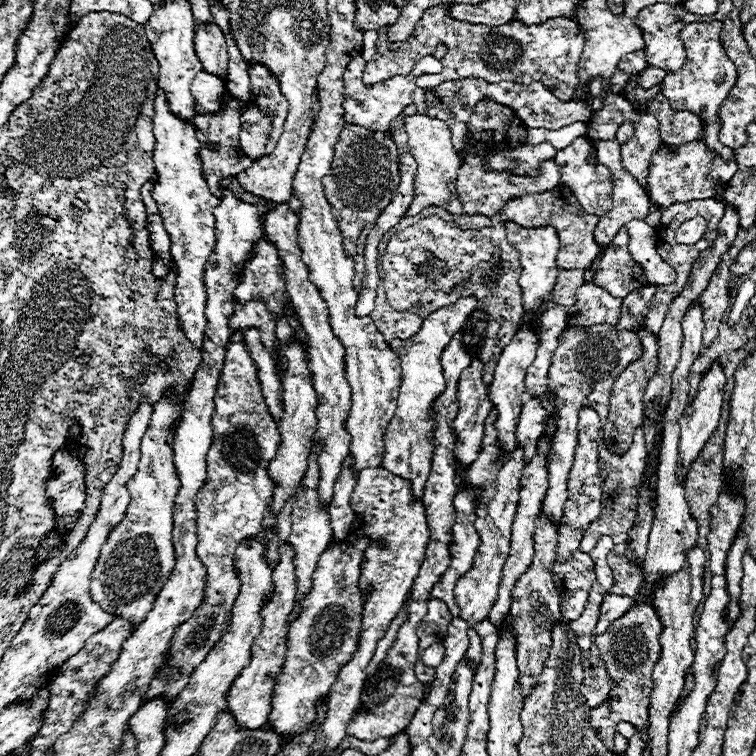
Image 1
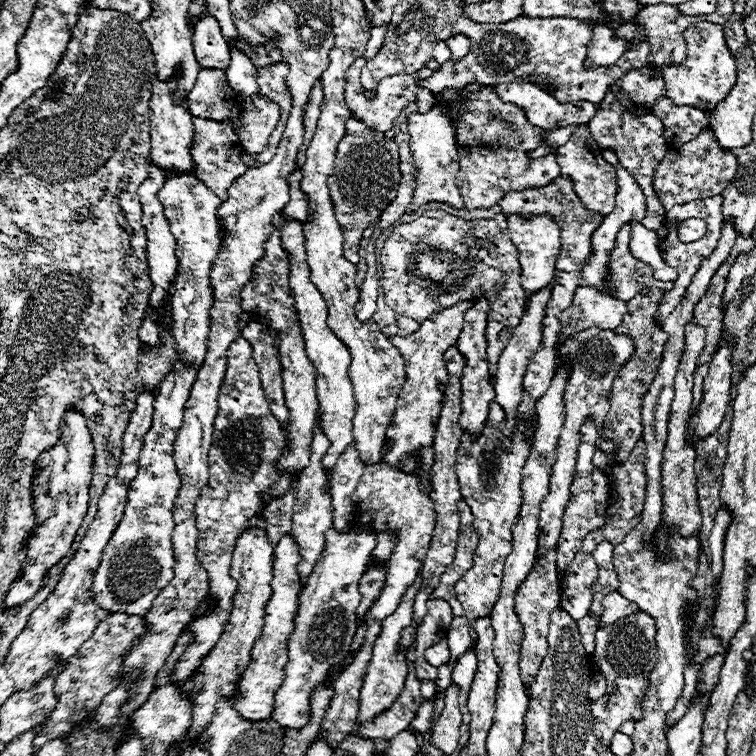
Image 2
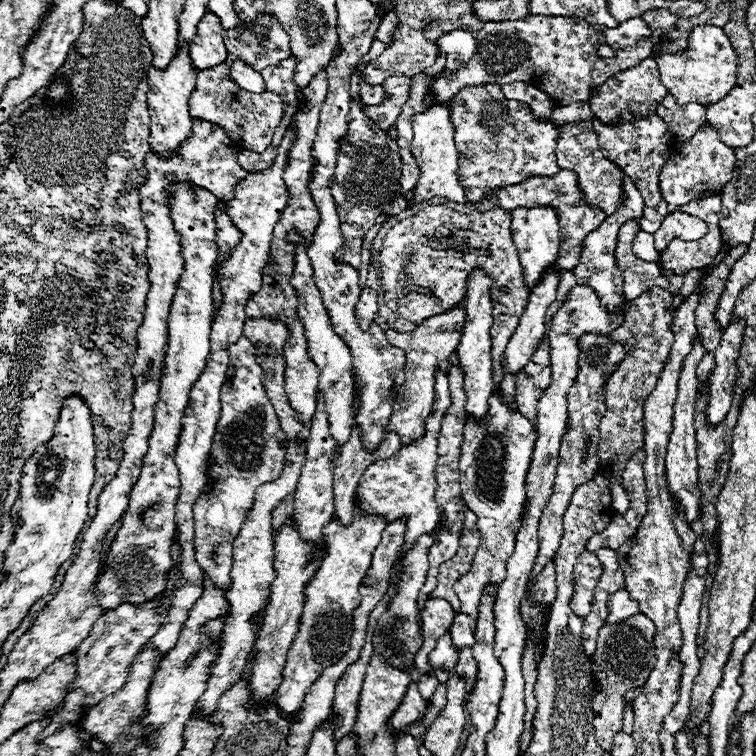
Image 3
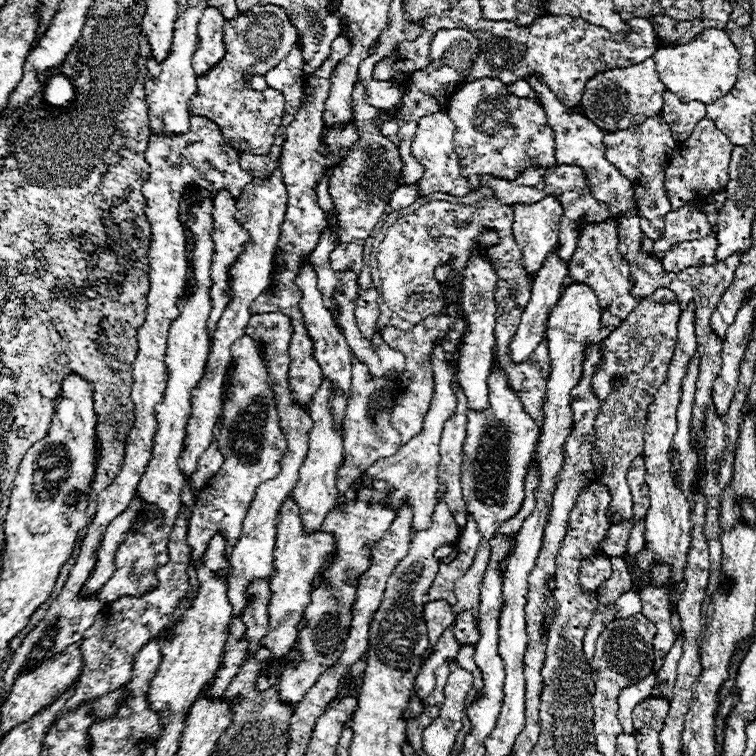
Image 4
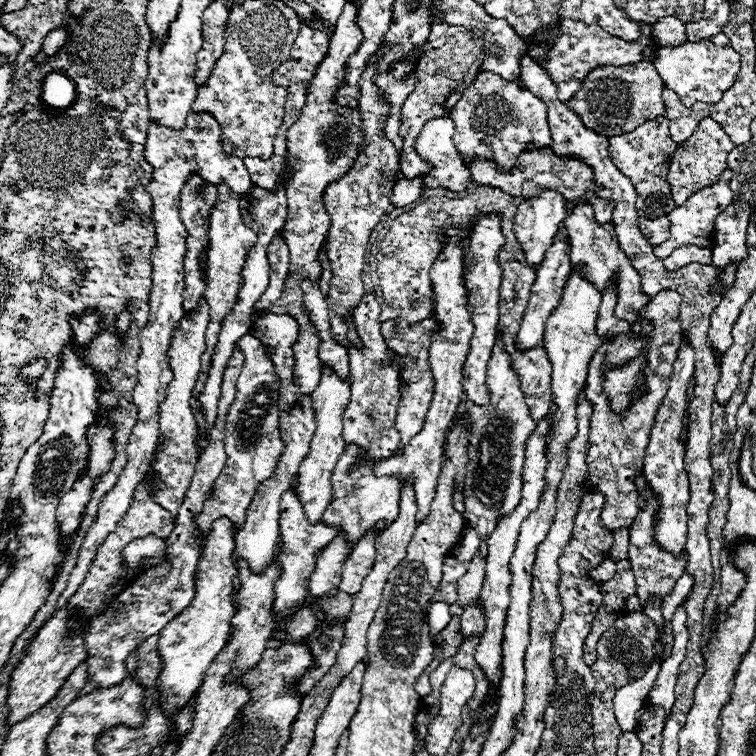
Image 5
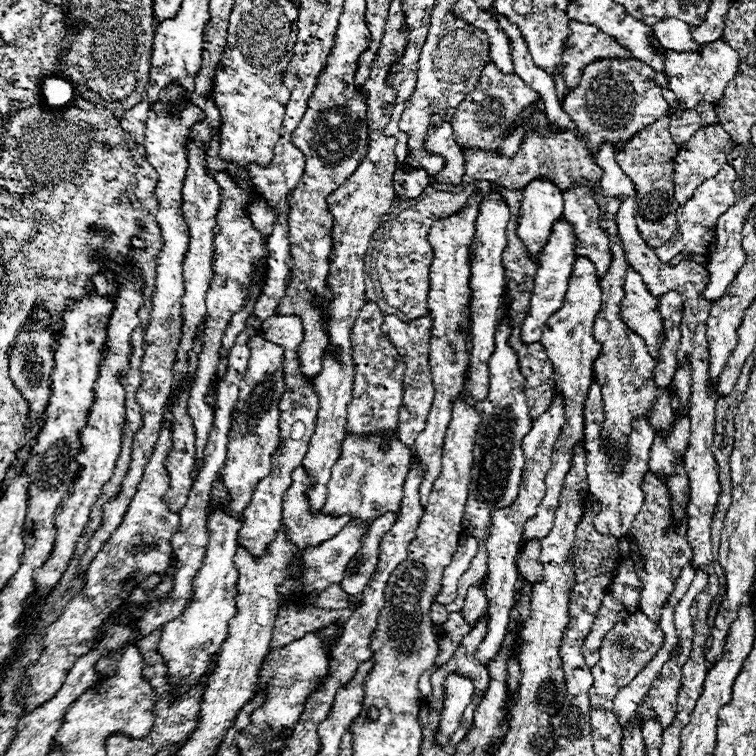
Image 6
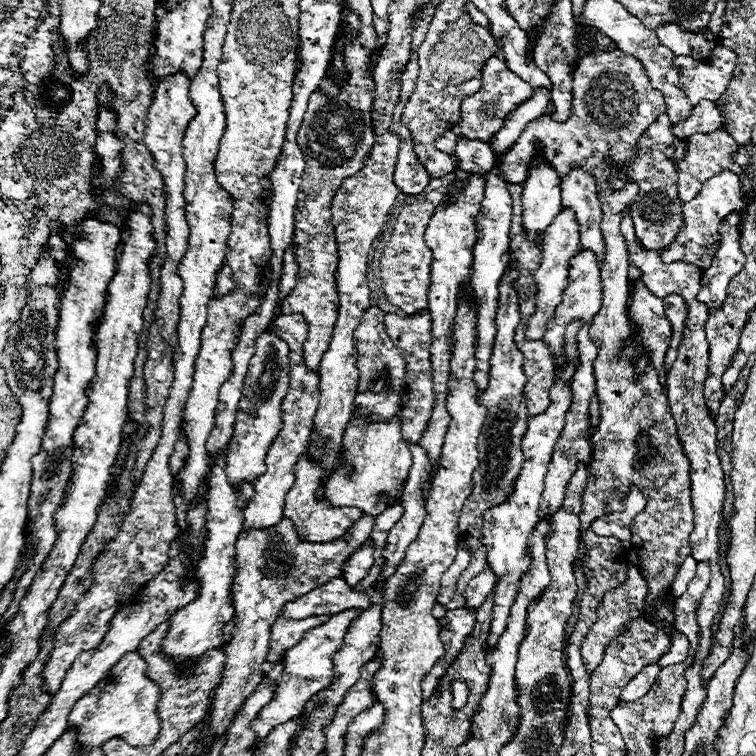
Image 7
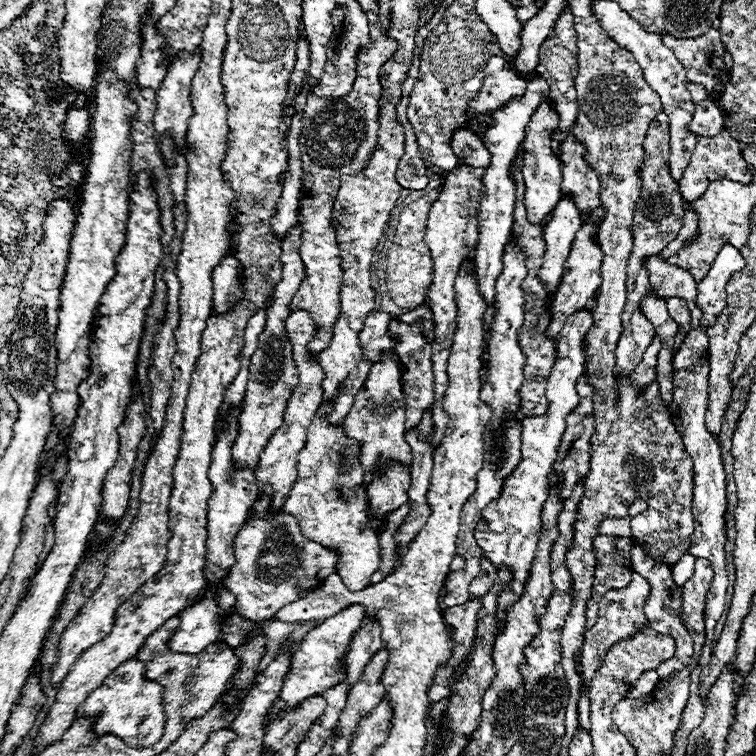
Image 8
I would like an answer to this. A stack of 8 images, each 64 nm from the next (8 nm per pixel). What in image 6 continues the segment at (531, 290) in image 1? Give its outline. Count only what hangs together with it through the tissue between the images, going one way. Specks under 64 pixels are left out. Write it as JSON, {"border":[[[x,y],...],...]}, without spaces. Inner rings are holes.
{"border":[[[548,180],[530,182],[522,194],[524,200],[518,216],[518,238],[522,238],[528,254],[538,258],[550,238],[554,222],[564,214],[564,198]]]}

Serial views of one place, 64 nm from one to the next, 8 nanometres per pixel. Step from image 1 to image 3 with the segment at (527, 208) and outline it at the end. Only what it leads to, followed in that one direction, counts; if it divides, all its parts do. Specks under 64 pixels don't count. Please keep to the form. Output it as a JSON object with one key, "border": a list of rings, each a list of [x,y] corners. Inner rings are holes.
{"border":[[[560,170],[558,174],[550,176],[550,178],[530,178],[518,186],[506,186],[506,188],[500,188],[496,192],[498,196],[498,204],[504,208],[504,210],[514,210],[518,206],[522,208],[538,208],[538,206],[552,206],[556,212],[558,212],[558,218],[560,218],[560,234],[562,234],[562,242],[560,242],[560,254],[556,258],[556,268],[560,270],[574,270],[578,266],[578,258],[582,254],[582,248],[584,248],[584,238],[596,230],[606,214],[590,204],[584,202],[584,196],[578,188],[578,178],[574,172],[570,170]]]}

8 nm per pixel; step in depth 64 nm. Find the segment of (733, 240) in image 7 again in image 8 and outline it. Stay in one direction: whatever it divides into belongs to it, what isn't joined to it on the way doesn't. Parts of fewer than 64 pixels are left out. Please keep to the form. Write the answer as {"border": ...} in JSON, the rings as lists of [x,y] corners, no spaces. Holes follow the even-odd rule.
{"border":[[[726,244],[718,252],[706,276],[698,282],[698,298],[696,304],[702,306],[702,322],[710,326],[716,316],[726,308],[726,284],[734,272],[740,272],[744,266],[744,258],[738,248]]]}

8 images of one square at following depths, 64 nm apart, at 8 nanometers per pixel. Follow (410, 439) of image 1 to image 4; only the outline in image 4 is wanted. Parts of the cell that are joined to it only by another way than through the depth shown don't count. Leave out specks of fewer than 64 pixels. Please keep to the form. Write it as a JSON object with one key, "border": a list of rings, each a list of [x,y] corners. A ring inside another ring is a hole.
{"border":[[[444,314],[424,318],[420,324],[416,324],[408,332],[392,328],[392,326],[382,328],[382,338],[386,340],[386,344],[394,346],[394,350],[400,350],[406,356],[406,368],[404,368],[402,380],[398,384],[398,390],[396,390],[396,404],[390,410],[390,418],[392,418],[390,424],[394,426],[394,430],[400,432],[402,442],[408,442],[410,438],[414,438],[422,432],[424,416],[430,410],[430,402],[432,402],[432,394],[434,394],[434,378],[432,378],[430,356],[432,356],[434,346],[440,344],[446,350],[446,354],[456,352],[462,334],[464,334],[464,320],[444,316]]]}

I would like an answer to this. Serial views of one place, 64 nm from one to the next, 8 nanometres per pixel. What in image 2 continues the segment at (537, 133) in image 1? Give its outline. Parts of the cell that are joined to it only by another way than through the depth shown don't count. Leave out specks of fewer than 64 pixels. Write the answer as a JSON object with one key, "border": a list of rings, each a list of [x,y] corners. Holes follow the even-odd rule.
{"border":[[[566,126],[566,128],[550,130],[550,132],[542,132],[540,136],[542,136],[542,138],[546,138],[550,146],[558,148],[558,146],[564,146],[564,144],[570,140],[570,136],[574,134],[574,130],[576,130],[576,128],[578,128],[578,126]]]}

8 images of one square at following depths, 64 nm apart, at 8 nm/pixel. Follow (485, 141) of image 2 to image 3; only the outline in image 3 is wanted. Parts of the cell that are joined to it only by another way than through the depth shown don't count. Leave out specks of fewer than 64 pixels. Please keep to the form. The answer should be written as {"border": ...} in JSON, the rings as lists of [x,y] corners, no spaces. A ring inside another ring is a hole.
{"border":[[[500,84],[466,86],[452,98],[448,108],[456,128],[454,142],[460,154],[458,180],[464,188],[466,202],[490,200],[502,186],[516,186],[530,176],[550,176],[560,170],[554,154],[556,128],[550,122],[534,120],[526,104],[506,100]]]}

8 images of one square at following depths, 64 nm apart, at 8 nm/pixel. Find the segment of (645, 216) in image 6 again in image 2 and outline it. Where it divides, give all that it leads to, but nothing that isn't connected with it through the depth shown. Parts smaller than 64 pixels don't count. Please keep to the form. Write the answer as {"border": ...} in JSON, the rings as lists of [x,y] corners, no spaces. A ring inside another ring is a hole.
{"border":[[[612,90],[606,92],[606,98],[602,100],[596,116],[588,122],[590,126],[590,134],[592,138],[598,142],[600,148],[612,148],[618,156],[618,162],[636,178],[638,186],[644,190],[646,196],[646,218],[640,220],[642,226],[650,228],[650,230],[658,230],[658,226],[664,224],[664,206],[658,200],[654,188],[652,188],[652,178],[654,178],[654,170],[658,166],[658,162],[662,160],[662,156],[666,154],[668,146],[666,140],[662,136],[664,132],[664,124],[662,120],[658,120],[654,114],[644,114],[644,116],[634,116],[630,114],[630,110],[626,110],[626,106],[622,106],[618,102],[618,98],[612,94]]]}

